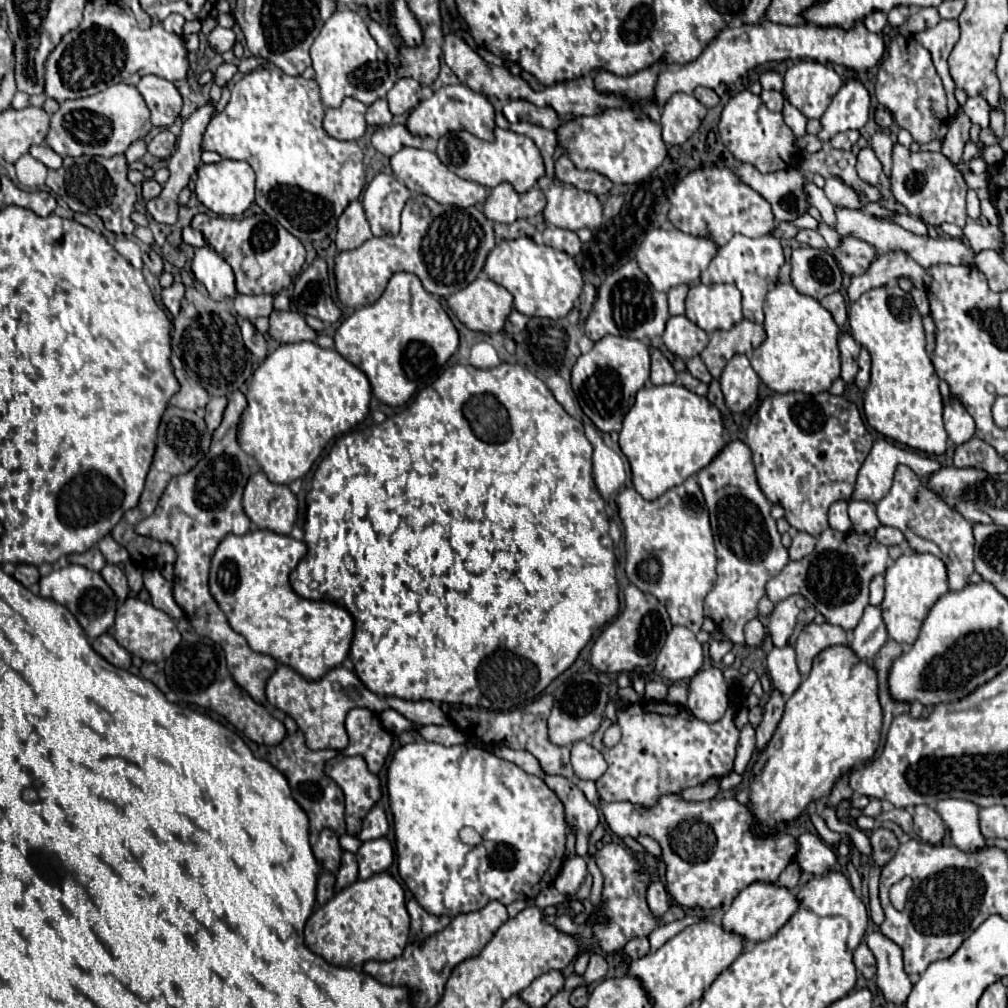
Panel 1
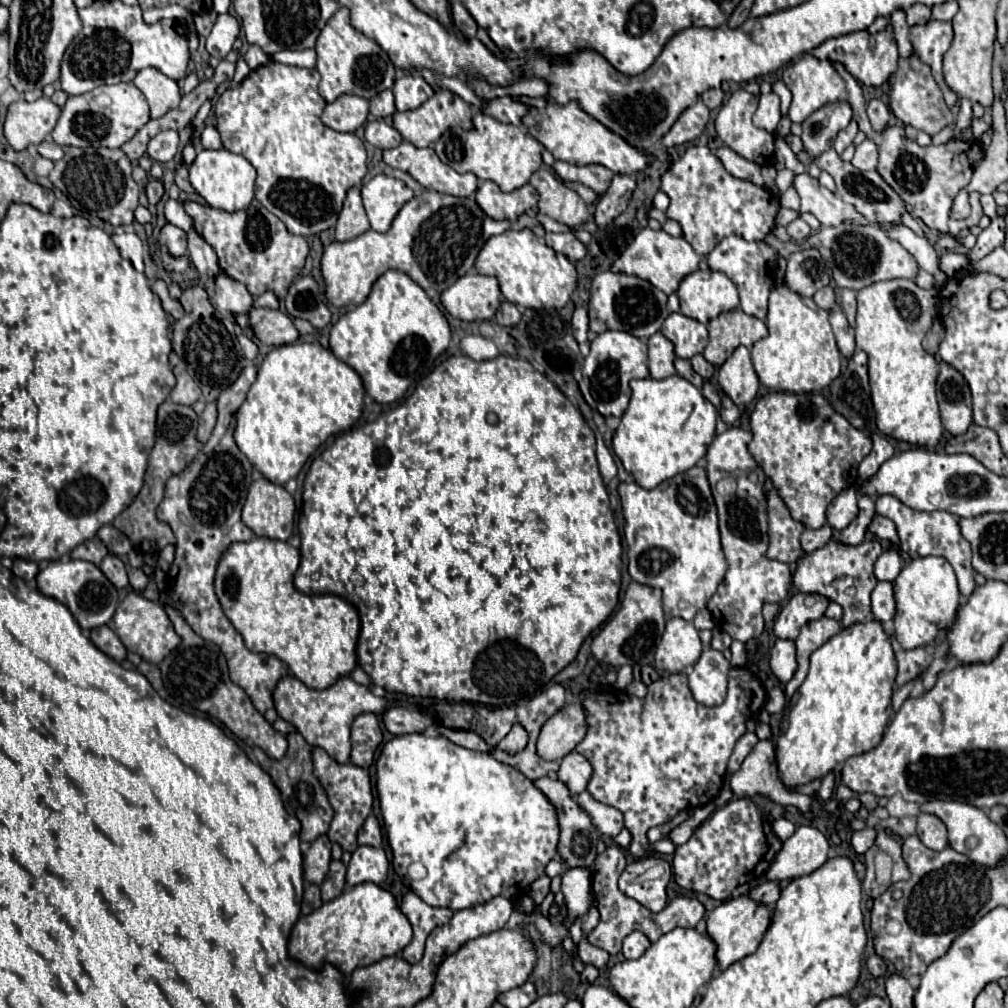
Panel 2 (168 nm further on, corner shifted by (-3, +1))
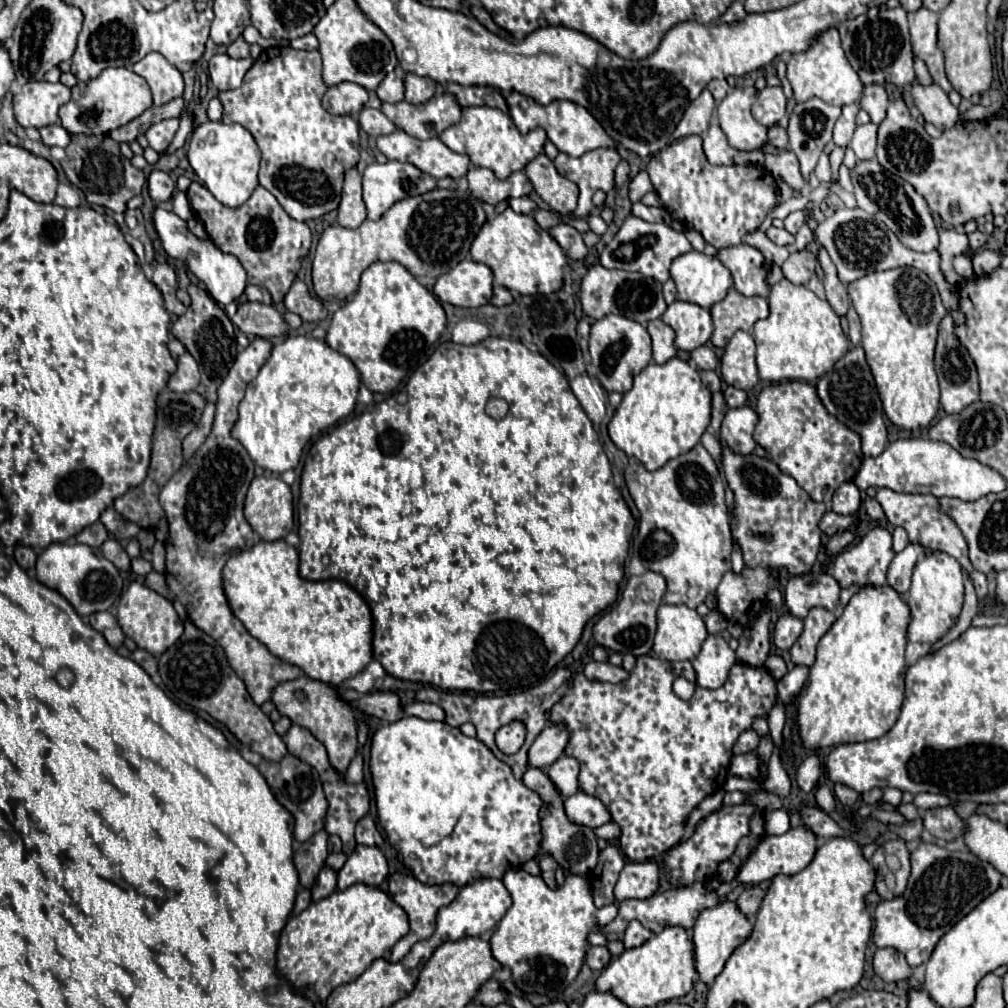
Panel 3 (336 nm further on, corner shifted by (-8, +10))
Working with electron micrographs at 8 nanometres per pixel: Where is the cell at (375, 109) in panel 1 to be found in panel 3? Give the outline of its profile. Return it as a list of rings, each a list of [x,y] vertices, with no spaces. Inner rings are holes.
[[[397,66],[393,72],[385,76],[385,80],[377,86],[377,96],[381,102],[401,102],[403,100],[403,80],[405,72],[401,66]]]

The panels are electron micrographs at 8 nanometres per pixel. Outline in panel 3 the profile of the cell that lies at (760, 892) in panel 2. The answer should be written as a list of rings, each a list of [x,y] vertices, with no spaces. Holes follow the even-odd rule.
[[[749,886],[749,888],[745,888],[741,892],[741,896],[737,898],[735,904],[747,918],[753,918],[757,914],[757,910],[759,910],[759,904],[761,904],[763,896],[765,896],[765,892],[759,886]]]

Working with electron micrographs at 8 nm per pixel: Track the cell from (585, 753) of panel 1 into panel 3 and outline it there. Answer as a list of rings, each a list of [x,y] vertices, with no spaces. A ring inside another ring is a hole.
[[[559,756],[555,760],[555,764],[549,766],[547,776],[551,778],[551,782],[555,784],[555,788],[559,790],[561,796],[573,796],[575,792],[579,792],[579,784],[577,784],[577,776],[579,776],[579,762],[571,756]]]

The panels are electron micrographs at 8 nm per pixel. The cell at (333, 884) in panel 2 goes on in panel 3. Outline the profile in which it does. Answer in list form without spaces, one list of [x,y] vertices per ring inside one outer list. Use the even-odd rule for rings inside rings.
[[[321,868],[315,884],[311,886],[311,898],[313,900],[321,900],[327,898],[331,892],[337,890],[337,872],[333,872],[331,868]]]

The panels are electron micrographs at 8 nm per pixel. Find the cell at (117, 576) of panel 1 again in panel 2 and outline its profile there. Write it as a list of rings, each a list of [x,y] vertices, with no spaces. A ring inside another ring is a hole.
[[[106,555],[104,561],[102,561],[102,565],[100,565],[100,569],[102,569],[102,573],[106,573],[106,579],[108,579],[110,583],[114,583],[118,589],[128,587],[126,567],[124,567],[124,563],[122,563],[118,557]]]

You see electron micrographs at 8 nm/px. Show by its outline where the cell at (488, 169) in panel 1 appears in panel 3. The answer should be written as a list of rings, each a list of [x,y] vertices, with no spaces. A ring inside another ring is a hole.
[[[463,108],[461,120],[447,128],[441,134],[441,142],[445,142],[453,152],[467,152],[473,166],[489,168],[497,178],[507,178],[511,172],[523,170],[535,156],[543,152],[543,144],[547,140],[547,134],[543,128],[535,128],[527,134],[521,134],[515,124],[511,124],[511,118],[501,112],[499,108]]]

